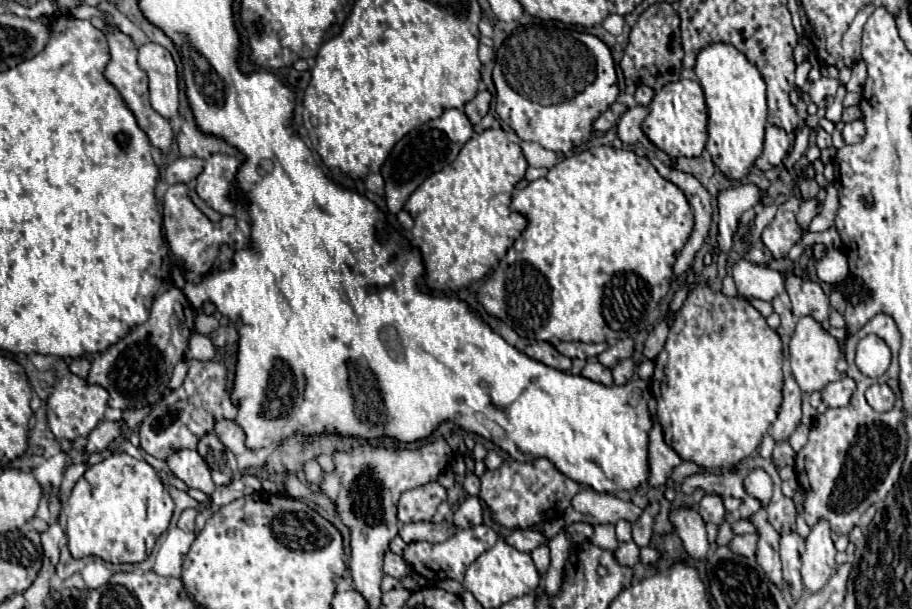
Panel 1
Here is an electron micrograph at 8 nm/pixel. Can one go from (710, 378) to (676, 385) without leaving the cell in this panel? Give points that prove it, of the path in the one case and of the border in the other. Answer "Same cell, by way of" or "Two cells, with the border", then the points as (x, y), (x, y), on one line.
Same cell, by way of (692, 376)

